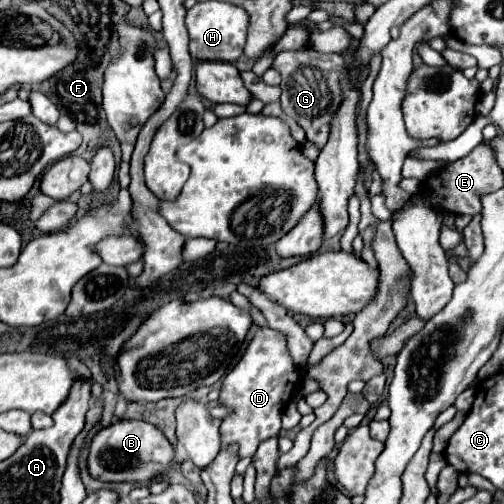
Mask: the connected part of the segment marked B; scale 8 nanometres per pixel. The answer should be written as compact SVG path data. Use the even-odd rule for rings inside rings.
M120 419L102 427L90 441L88 449L88 473L100 481L150 481L166 473L174 459L174 451L168 439L150 423Z

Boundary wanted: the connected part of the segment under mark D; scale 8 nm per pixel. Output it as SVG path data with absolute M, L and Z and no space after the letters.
M262 327L256 331L252 341L246 347L242 359L234 365L234 369L222 379L218 405L230 409L230 413L222 419L220 425L220 441L222 449L228 445L238 445L238 457L252 457L256 447L280 433L280 417L284 405L294 397L294 393L302 385L302 371L294 365L286 339L282 333Z

